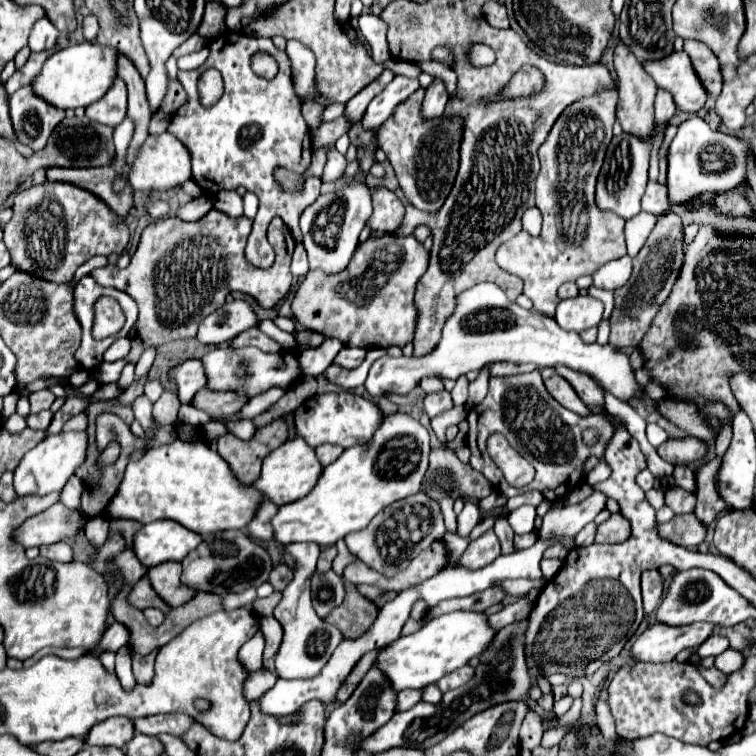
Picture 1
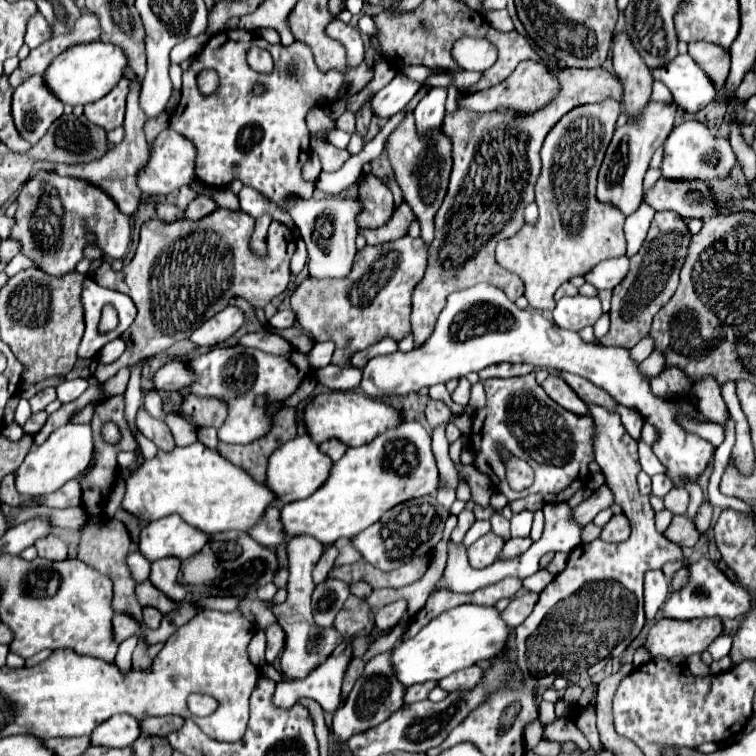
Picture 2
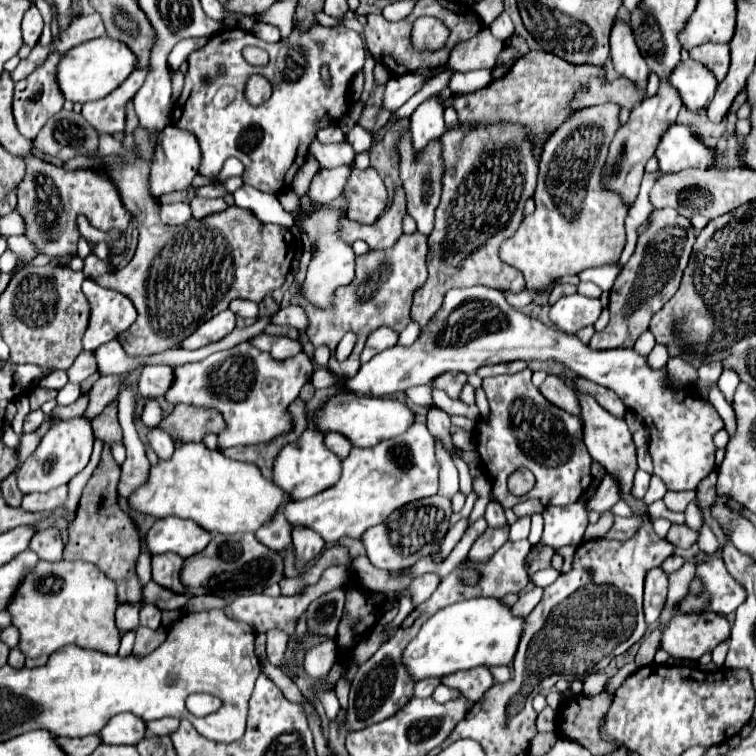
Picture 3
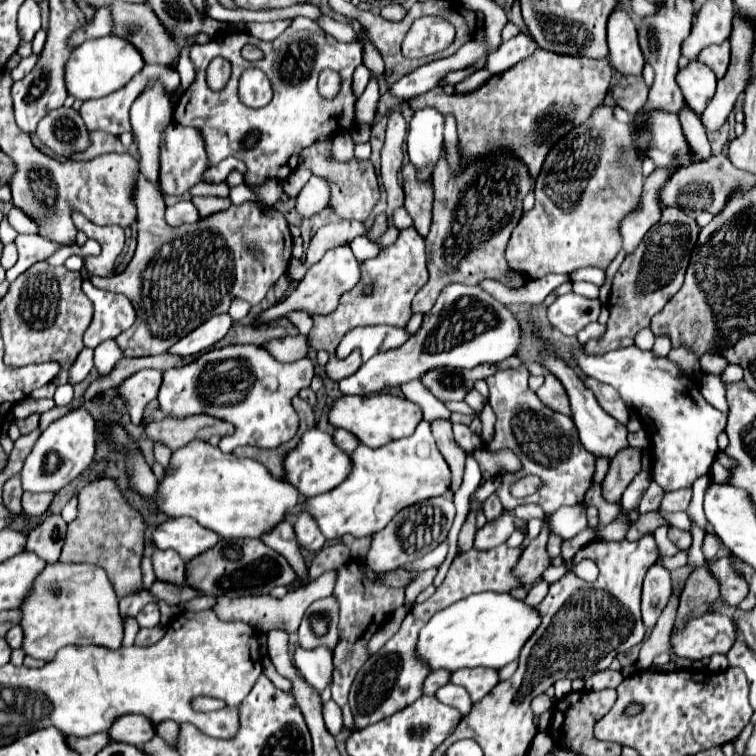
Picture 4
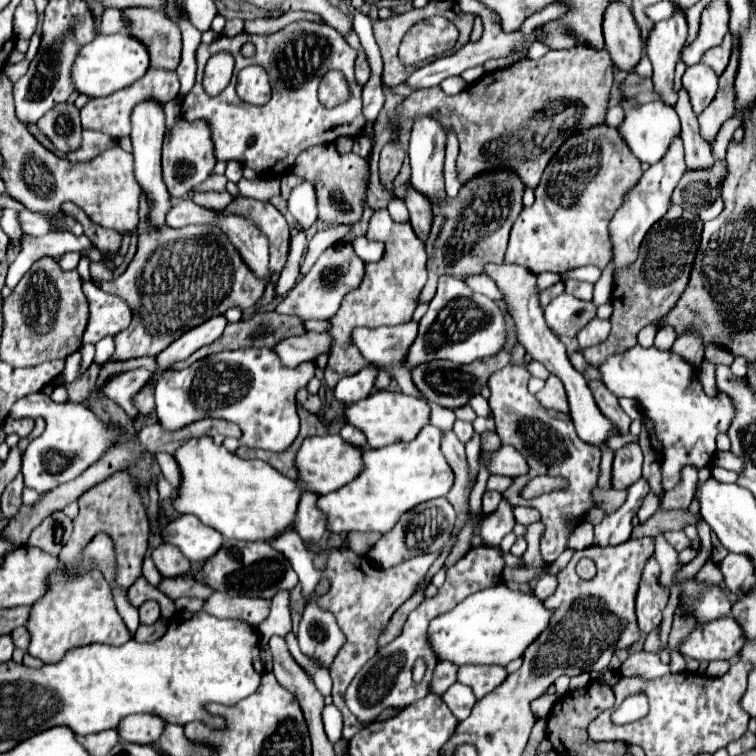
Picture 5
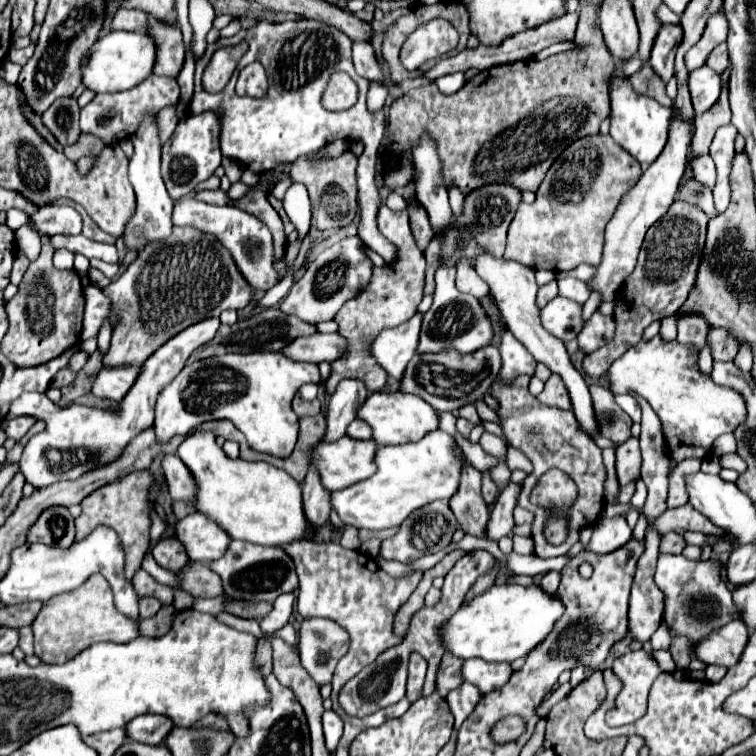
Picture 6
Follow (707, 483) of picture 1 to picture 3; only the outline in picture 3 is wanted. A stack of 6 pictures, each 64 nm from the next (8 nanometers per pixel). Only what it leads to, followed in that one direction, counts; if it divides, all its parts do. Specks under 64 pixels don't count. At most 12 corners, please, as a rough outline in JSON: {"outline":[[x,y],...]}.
{"outline":[[708,524],[700,530],[698,546],[706,554],[720,548]]}

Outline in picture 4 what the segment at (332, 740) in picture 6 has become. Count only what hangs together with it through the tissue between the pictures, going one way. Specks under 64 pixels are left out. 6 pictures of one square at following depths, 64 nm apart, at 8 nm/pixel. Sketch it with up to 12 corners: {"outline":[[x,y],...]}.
{"outline":[[334,700],[324,702],[324,722],[334,736],[342,730],[342,712]]}

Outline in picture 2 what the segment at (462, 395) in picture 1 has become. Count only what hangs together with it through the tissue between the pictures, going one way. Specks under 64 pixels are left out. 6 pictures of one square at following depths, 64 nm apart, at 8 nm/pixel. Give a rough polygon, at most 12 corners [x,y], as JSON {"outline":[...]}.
{"outline":[[460,380],[452,392],[452,402],[466,406],[470,382]]}

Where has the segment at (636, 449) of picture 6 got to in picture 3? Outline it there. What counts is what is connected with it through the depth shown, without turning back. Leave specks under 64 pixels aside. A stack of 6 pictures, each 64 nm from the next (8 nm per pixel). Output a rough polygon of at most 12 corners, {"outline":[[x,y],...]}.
{"outline":[[604,476],[586,510],[606,512],[620,500],[616,480]]}

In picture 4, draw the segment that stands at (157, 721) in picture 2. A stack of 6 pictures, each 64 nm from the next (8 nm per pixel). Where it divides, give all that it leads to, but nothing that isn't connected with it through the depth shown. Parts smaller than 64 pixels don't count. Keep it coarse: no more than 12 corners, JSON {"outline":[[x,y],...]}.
{"outline":[[164,720],[154,726],[156,734],[176,744],[178,724]]}

